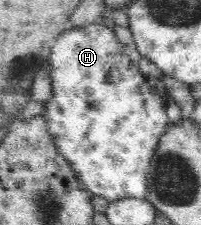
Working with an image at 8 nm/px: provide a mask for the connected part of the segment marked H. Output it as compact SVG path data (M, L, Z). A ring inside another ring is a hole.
M91 23L83 29L66 29L57 37L50 51L52 95L46 102L49 134L61 153L77 172L83 187L94 196L101 196L109 203L121 198L147 200L146 173L150 159L155 155L159 139L169 121L165 112L166 98L153 99L151 85L141 75L136 63L124 53L114 31L102 23Z

